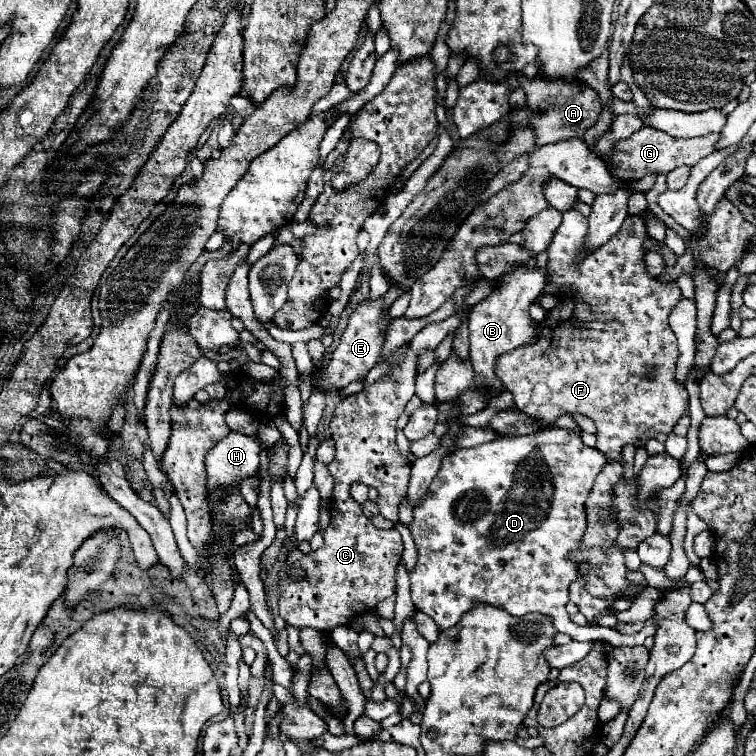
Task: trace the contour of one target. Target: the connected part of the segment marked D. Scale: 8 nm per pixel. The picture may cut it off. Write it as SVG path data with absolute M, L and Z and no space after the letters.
M557 426L539 430L529 436L497 438L493 442L459 448L451 452L437 476L433 478L419 504L413 508L413 522L409 530L417 546L417 564L411 572L411 596L419 612L429 614L439 630L447 630L457 624L463 612L475 602L489 602L509 610L513 616L529 612L541 612L553 618L559 632L569 634L573 640L609 640L613 646L643 644L647 636L653 636L653 620L645 622L645 628L635 636L621 636L613 628L577 626L569 620L565 604L569 602L569 584L577 576L577 566L571 564L569 552L579 544L585 532L585 500L593 488L595 476L609 464L609 458L585 446L571 430Z

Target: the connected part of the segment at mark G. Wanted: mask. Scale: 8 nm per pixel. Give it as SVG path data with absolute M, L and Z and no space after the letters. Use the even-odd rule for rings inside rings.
M643 126L637 134L629 140L621 140L617 144L617 152L613 154L613 164L617 164L617 174L621 178L645 178L647 174L667 174L679 166L695 166L701 158L715 152L715 144L719 142L721 134L707 134L701 138L673 138L661 130Z

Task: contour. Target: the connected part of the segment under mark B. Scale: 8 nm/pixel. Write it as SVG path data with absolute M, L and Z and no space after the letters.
M517 266L513 272L505 272L497 278L493 292L471 308L469 332L471 332L471 364L477 372L477 388L487 384L491 396L501 392L501 382L495 378L495 360L503 352L511 352L521 344L535 340L535 322L529 316L529 304L545 288L545 274L539 268Z

